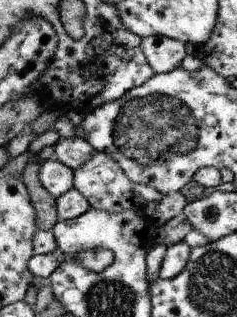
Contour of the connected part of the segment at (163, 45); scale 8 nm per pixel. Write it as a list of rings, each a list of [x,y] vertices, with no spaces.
[[[165,35],[145,37],[141,41],[141,48],[156,74],[168,73],[181,68],[181,61],[187,55],[184,41]]]

